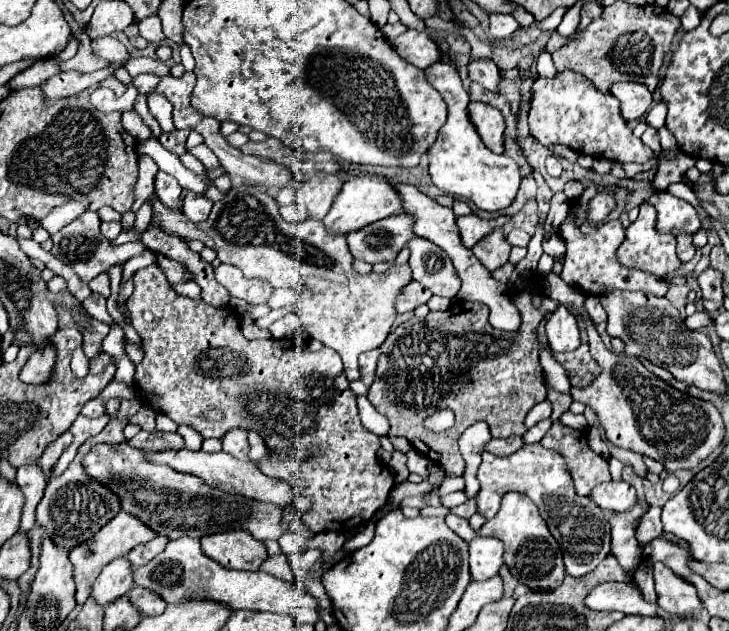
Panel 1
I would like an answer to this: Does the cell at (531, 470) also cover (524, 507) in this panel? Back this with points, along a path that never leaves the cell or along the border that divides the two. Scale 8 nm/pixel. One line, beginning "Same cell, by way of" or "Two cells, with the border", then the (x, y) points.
Two cells, with the border (497, 512), (500, 509), (501, 499), (507, 493), (527, 494), (534, 501), (534, 504), (536, 504), (537, 509), (540, 511), (540, 516), (547, 524)

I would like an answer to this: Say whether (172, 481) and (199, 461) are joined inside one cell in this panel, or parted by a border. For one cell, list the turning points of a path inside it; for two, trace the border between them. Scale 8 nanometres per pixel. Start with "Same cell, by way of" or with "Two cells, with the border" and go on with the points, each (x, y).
Two cells, with the border (141, 449), (144, 458), (152, 464), (166, 465), (178, 472), (195, 474), (197, 477), (203, 478), (210, 486), (224, 492), (241, 494), (241, 497)

